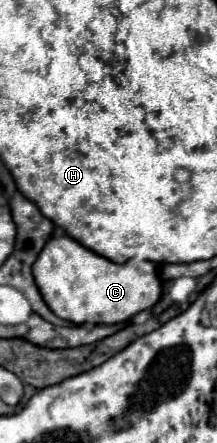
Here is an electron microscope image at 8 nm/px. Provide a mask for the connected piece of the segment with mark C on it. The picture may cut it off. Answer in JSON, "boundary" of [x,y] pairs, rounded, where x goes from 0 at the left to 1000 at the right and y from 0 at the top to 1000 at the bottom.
{"boundary":[[[276,533],[276,537],[230,537],[221,555],[203,555],[203,564],[184,569],[184,582],[157,591],[147,600],[157,609],[157,628],[166,641],[184,646],[184,659],[203,668],[203,677],[221,682],[230,700],[341,731],[544,731],[571,727],[590,718],[608,718],[618,709],[700,695],[737,668],[747,668],[747,632],[728,623],[728,605],[710,591],[691,587],[627,587],[599,582],[571,596],[535,596],[406,560],[387,560],[369,546],[350,546],[323,533]]]}

